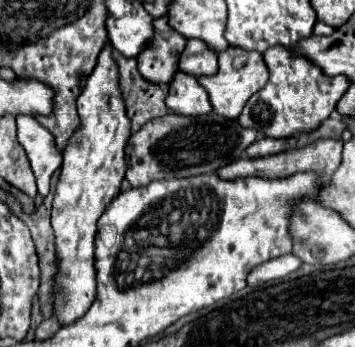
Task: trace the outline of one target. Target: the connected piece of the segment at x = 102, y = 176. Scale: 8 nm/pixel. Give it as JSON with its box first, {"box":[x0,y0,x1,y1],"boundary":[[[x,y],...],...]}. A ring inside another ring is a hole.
{"box":[52,48,130,326],"boundary":[[[106,48],[98,56],[98,64],[86,80],[82,94],[76,100],[80,126],[68,140],[64,148],[64,162],[60,168],[60,180],[56,186],[56,194],[52,200],[52,228],[56,236],[56,266],[58,272],[52,284],[52,316],[58,320],[60,326],[68,326],[82,318],[90,304],[96,298],[96,270],[94,270],[94,236],[96,236],[96,220],[104,214],[108,204],[120,194],[120,184],[126,172],[124,160],[124,146],[130,138],[130,120],[126,116],[122,92],[118,88],[118,70],[116,62],[112,60],[112,48]]]}

